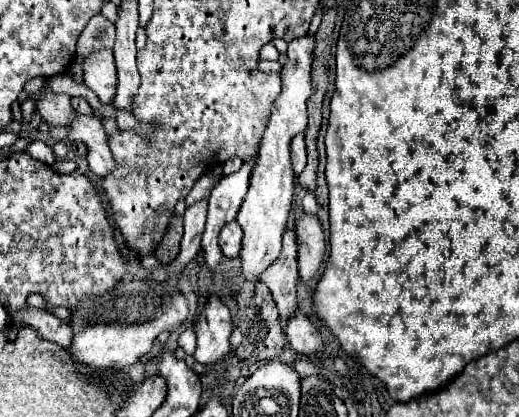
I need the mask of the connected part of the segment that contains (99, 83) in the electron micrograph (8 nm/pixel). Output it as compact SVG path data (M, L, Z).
M99 50L87 56L83 64L83 82L93 90L101 104L111 104L117 92L117 72L111 50Z

